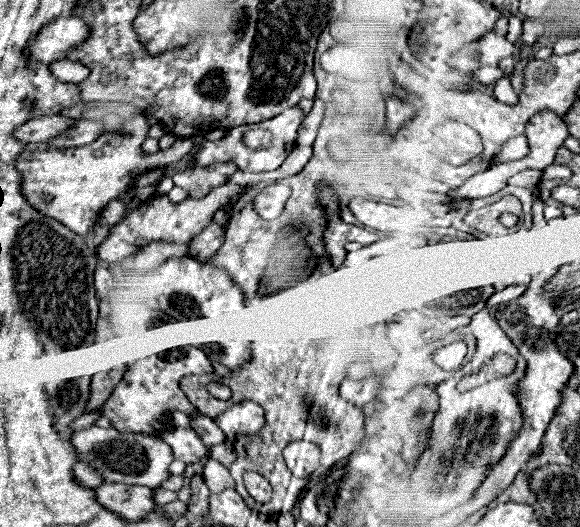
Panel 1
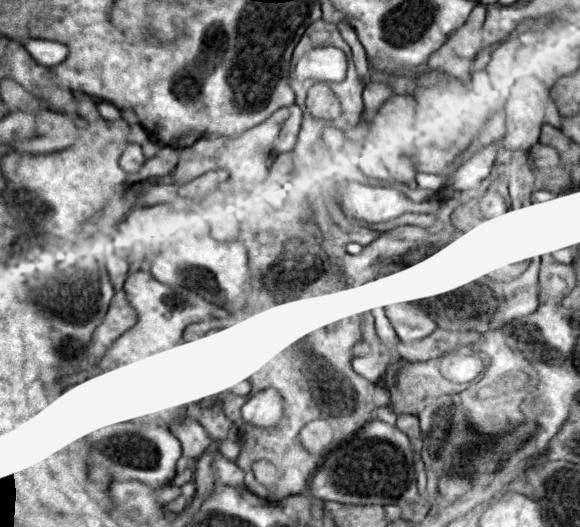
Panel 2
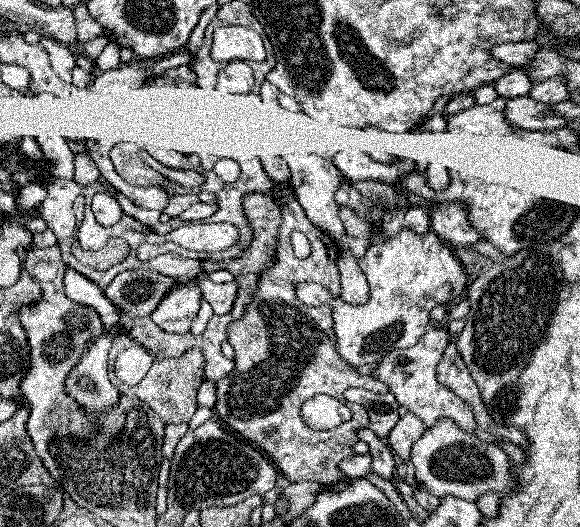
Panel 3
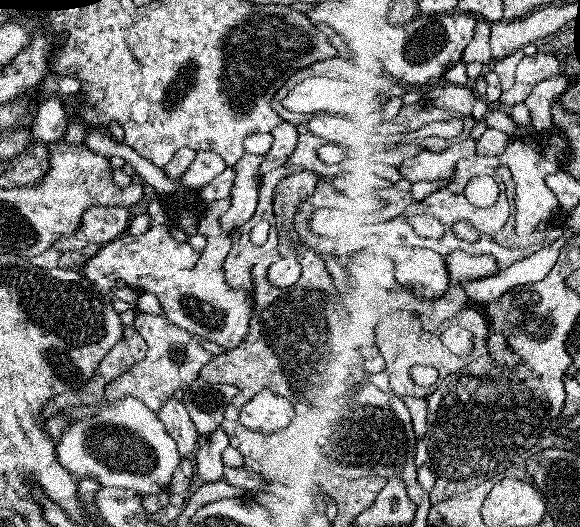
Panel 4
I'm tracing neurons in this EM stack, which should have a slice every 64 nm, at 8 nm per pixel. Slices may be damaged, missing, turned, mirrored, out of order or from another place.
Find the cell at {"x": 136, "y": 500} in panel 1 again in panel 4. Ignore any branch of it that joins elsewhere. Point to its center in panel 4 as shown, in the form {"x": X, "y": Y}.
{"x": 122, "y": 509}

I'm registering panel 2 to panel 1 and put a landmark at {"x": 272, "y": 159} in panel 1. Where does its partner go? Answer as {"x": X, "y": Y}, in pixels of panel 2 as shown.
{"x": 260, "y": 167}

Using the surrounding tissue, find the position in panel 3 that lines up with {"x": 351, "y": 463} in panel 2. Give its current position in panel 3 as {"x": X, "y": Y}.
{"x": 231, "y": 463}

